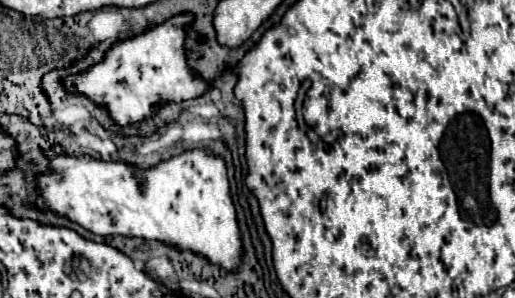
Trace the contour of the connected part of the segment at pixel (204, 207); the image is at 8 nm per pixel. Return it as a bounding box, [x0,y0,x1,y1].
[38,149,242,271]

